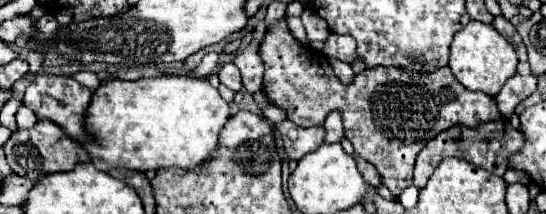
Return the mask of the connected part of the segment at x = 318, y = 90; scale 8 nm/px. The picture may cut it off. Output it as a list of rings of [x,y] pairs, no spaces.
[[[280,19],[278,23],[274,23],[274,27],[266,33],[260,45],[260,57],[266,69],[262,91],[266,93],[268,101],[284,109],[286,119],[292,121],[296,127],[304,127],[304,129],[312,125],[324,125],[326,115],[330,111],[338,111],[344,121],[344,135],[354,145],[356,155],[360,155],[364,161],[372,163],[378,169],[382,183],[392,191],[394,197],[398,197],[408,185],[412,185],[412,169],[414,169],[416,155],[438,133],[454,125],[464,125],[464,127],[474,129],[480,123],[496,121],[502,117],[492,97],[488,97],[486,93],[472,93],[470,89],[464,89],[456,81],[456,77],[448,73],[448,67],[438,69],[434,73],[424,73],[424,75],[420,73],[414,75],[402,69],[392,69],[392,67],[366,69],[354,79],[352,85],[342,85],[338,77],[334,75],[328,59],[322,57],[320,51],[304,47],[300,41],[292,37],[292,33],[286,27],[286,19]]]

